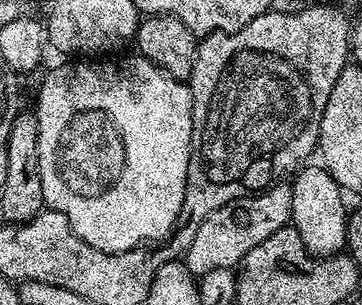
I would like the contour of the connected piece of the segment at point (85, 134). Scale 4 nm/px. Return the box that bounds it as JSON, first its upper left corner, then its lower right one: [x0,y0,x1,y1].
[34,55,192,253]

